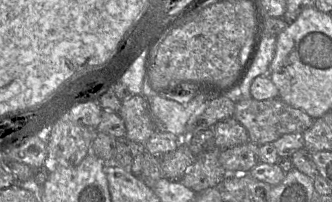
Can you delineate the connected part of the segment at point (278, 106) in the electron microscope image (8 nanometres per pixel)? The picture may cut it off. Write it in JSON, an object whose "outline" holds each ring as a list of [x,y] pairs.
{"outline":[[[236,98],[235,118],[248,132],[249,142],[261,146],[273,143],[281,136],[291,133],[303,133],[309,129],[314,119],[300,109],[293,108],[280,98],[255,100],[253,98]]]}

